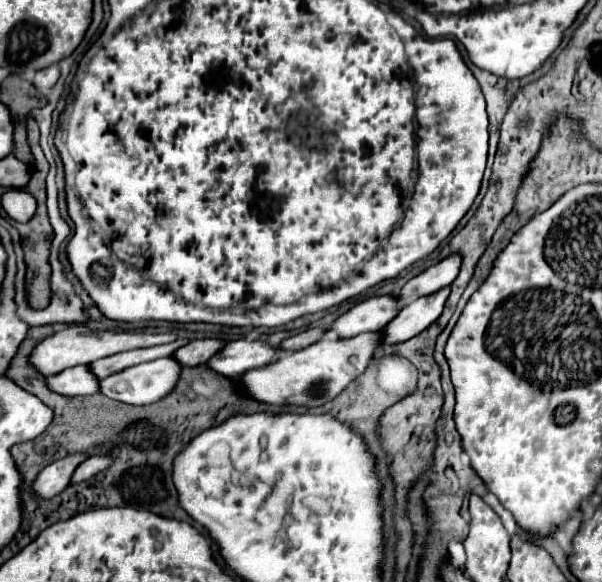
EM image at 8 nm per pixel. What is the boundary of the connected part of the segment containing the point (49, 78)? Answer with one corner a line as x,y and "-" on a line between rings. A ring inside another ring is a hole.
51,65
51,67
45,67
41,71
35,73
33,77
33,85
41,91
41,93
47,93
59,79
59,67
57,65

